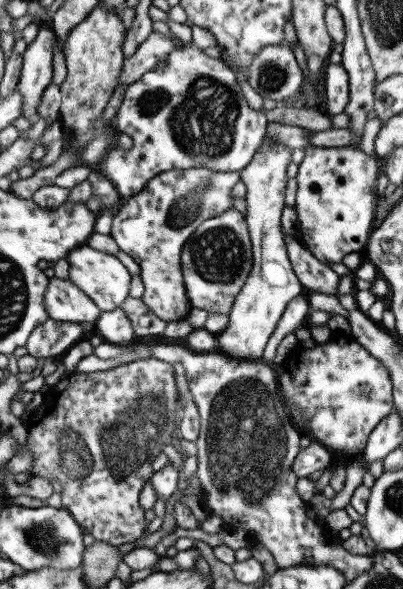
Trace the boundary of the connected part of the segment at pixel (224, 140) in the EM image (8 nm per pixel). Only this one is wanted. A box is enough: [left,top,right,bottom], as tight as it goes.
[97,43,265,197]

